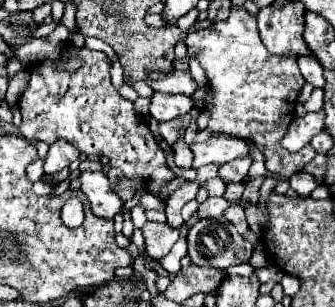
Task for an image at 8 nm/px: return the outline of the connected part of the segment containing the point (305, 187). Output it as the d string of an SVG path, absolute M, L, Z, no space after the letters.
M303 171L295 173L295 175L289 179L289 185L291 185L291 189L293 189L299 197L309 197L309 193L311 193L315 187L319 187L319 185L315 183L313 175L303 173Z

